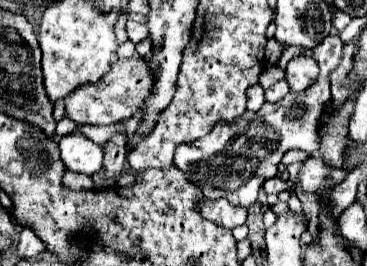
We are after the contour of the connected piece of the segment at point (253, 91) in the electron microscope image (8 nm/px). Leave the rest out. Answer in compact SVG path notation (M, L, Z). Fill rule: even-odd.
M254 84L248 88L248 110L260 110L264 104L264 88L260 84Z

